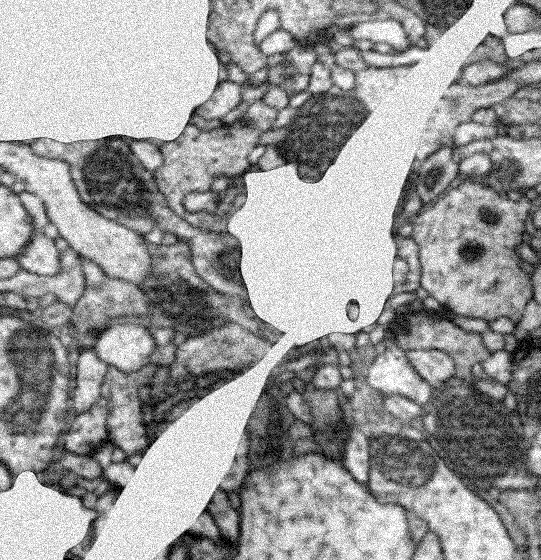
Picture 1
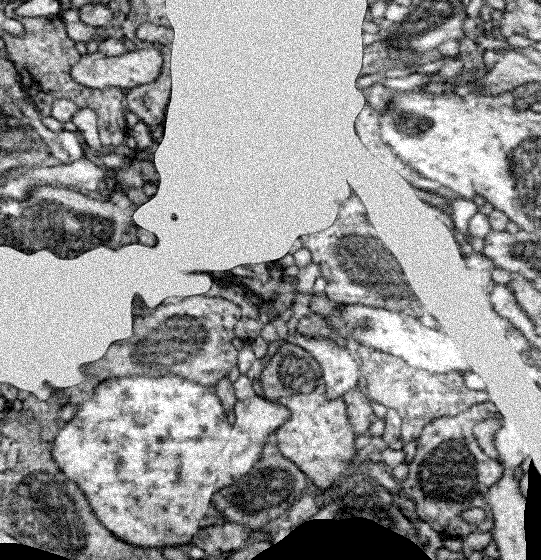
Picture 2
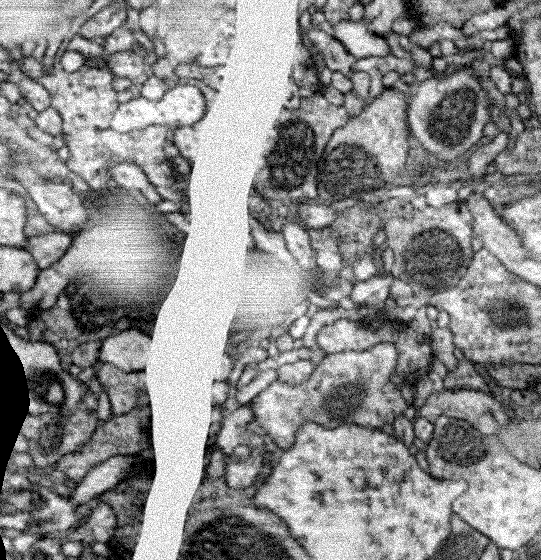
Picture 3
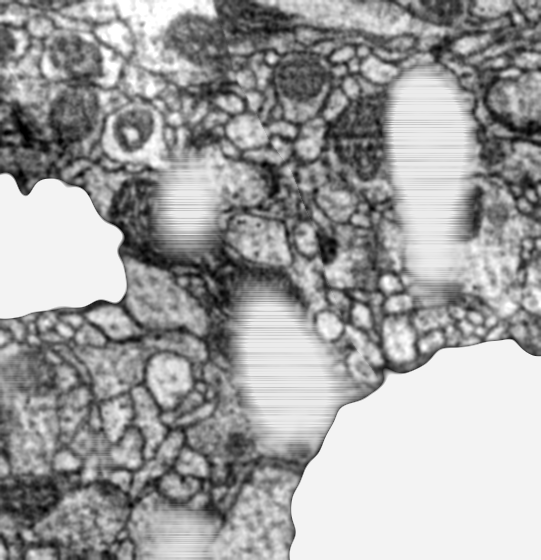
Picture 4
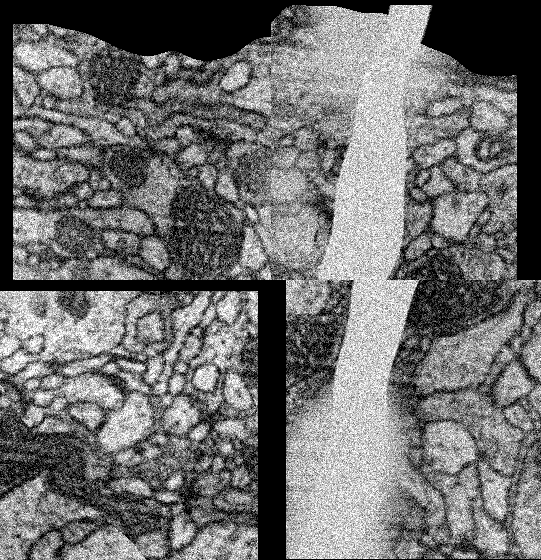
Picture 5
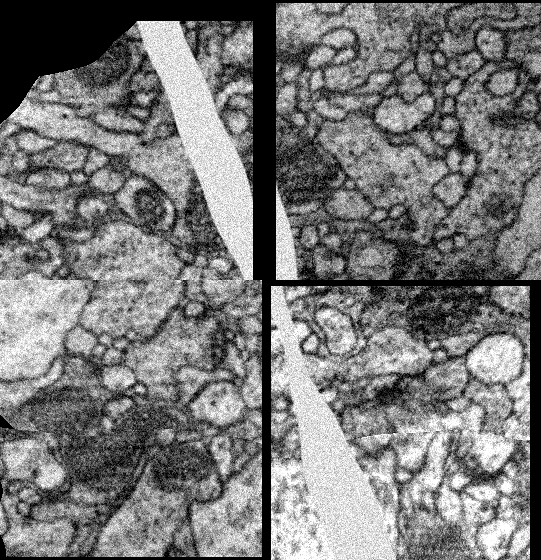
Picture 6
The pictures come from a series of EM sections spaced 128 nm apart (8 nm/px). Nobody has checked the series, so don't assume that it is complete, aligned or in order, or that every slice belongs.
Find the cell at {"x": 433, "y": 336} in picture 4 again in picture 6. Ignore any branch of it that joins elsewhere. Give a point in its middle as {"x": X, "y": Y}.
{"x": 189, "y": 381}

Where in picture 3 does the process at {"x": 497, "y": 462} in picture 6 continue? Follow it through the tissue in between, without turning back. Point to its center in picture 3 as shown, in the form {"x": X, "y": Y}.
{"x": 126, "y": 435}

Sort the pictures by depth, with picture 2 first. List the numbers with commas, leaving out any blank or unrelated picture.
2, 3, 6, 1, 5, 4

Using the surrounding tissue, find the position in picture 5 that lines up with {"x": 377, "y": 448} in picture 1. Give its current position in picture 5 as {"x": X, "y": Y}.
{"x": 164, "y": 505}

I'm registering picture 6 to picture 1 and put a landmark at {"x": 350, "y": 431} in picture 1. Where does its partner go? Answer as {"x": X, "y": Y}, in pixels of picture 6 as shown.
{"x": 222, "y": 442}

